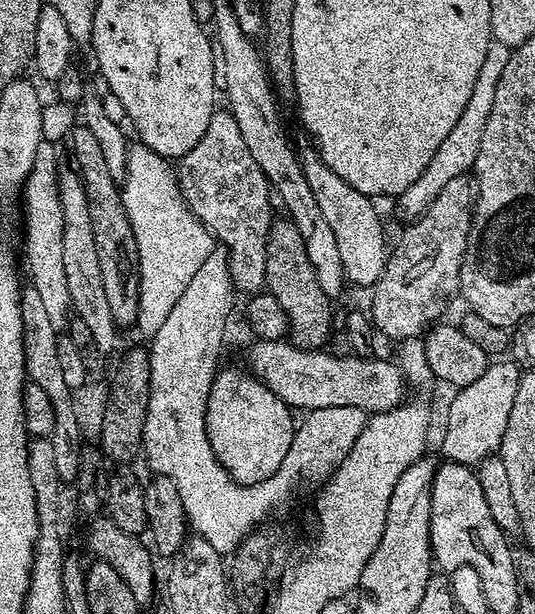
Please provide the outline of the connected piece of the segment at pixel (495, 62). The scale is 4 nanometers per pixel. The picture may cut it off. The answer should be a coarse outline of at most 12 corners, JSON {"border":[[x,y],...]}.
{"border":[[491,41],[476,88],[414,181],[414,219],[473,171],[511,47]]}

